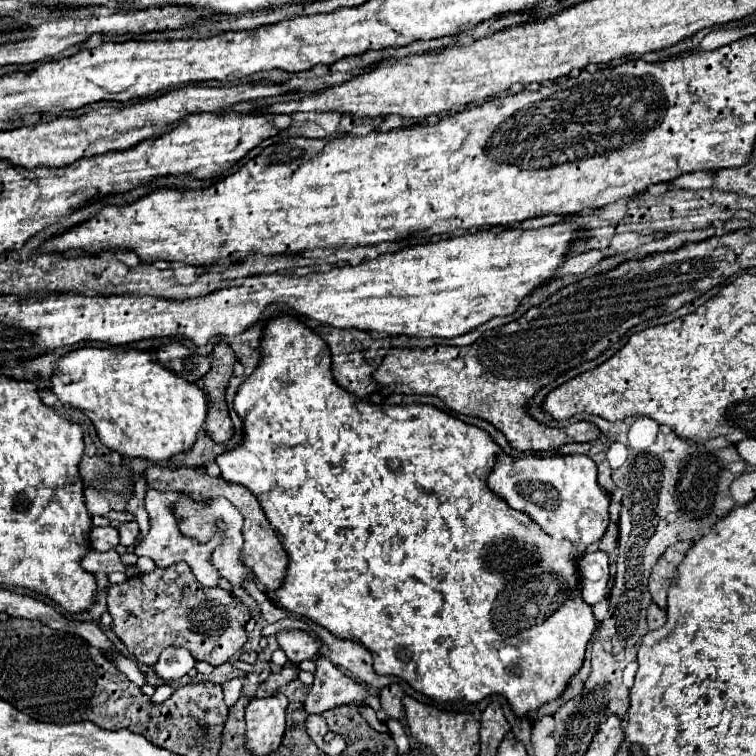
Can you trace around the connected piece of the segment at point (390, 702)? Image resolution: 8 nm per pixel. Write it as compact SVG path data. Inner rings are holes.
M389 684L381 690L381 710L377 712L377 718L381 722L385 722L387 718L395 718L395 720L401 720L403 718L403 704L401 704L401 698L403 698L403 690L399 684Z

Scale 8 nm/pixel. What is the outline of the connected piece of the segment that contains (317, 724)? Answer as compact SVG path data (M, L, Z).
M309 716L307 718L307 734L319 746L319 742L323 742L323 736L327 734L327 722L321 716Z

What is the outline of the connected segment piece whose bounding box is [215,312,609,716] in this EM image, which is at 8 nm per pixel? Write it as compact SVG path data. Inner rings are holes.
M285 312L273 314L271 320L267 322L261 336L259 366L251 376L247 376L241 382L233 406L239 418L243 420L245 436L237 448L217 456L215 462L221 468L223 480L241 484L251 490L251 494L259 500L265 516L269 518L273 530L277 532L277 536L281 536L281 544L289 556L289 566L287 566L287 576L281 588L275 592L275 596L285 610L297 616L311 618L315 624L325 626L337 638L359 640L361 644L365 644L365 648L373 652L373 660L375 660L373 666L377 674L399 676L407 684L411 684L417 692L423 692L425 696L437 702L451 702L451 700L479 702L489 694L501 694L509 700L515 714L525 716L527 712L537 710L541 704L561 696L561 692L567 688L569 678L583 664L587 642L591 640L591 634L597 628L597 620L593 616L591 606L597 604L601 598L605 598L607 580L609 580L607 554L599 549L594 552L587 551L593 542L601 540L609 524L609 510L607 510L609 496L597 484L597 468L591 458L583 454L571 454L571 456L557 454L547 458L541 456L513 458L501 451L502 449L485 430L465 424L435 406L375 405L365 399L357 398L345 392L333 380L329 346L309 326L299 322L293 314L285 314Z

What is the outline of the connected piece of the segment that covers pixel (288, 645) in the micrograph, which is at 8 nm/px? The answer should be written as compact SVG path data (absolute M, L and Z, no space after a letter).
M281 630L275 634L275 638L293 664L313 658L319 650L319 642L303 630Z

